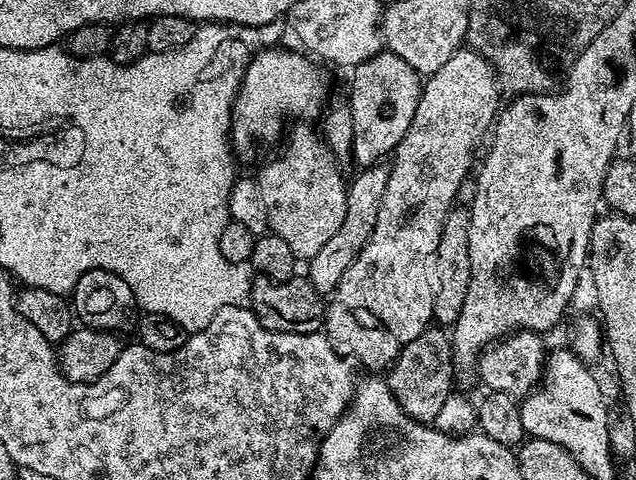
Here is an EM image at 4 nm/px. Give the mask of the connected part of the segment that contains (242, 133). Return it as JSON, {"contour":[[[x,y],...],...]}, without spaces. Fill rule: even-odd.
{"contour":[[[281,45],[264,48],[249,60],[241,88],[237,90],[233,102],[233,122],[229,125],[229,138],[234,152],[249,151],[260,139],[265,143],[277,137],[279,139],[288,115],[313,121],[326,106],[329,83],[321,76],[320,69],[316,67],[318,64],[300,50],[284,51],[283,48]]]}

